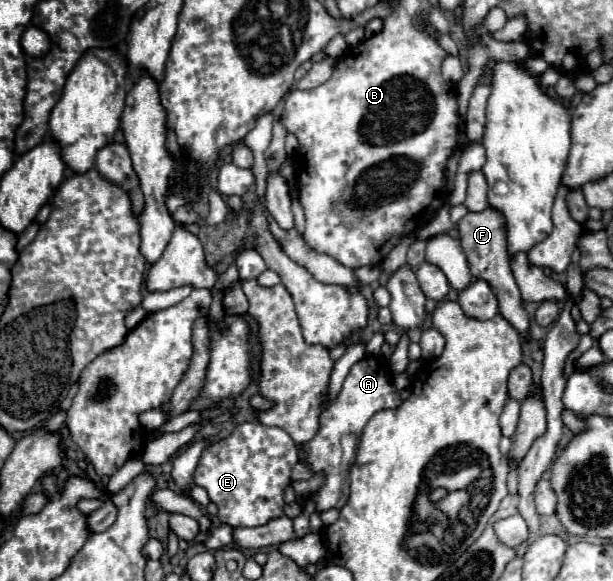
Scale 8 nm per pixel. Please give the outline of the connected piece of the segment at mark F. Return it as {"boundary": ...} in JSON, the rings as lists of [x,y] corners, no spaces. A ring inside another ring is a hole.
{"boundary":[[[490,207],[482,213],[468,213],[458,223],[458,229],[460,229],[460,237],[462,237],[460,245],[464,247],[472,275],[490,283],[490,287],[492,287],[492,291],[494,291],[494,295],[498,297],[498,303],[500,303],[500,315],[518,331],[518,335],[524,341],[530,341],[530,319],[524,311],[518,285],[516,285],[512,271],[510,271],[510,259],[508,259],[508,251],[506,251],[506,235],[504,235],[502,215],[494,209],[490,209]]]}

